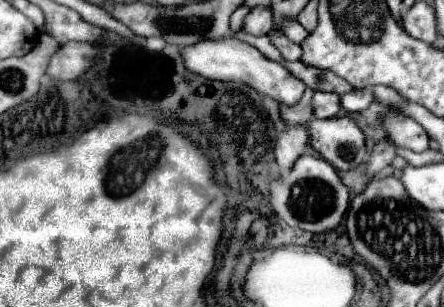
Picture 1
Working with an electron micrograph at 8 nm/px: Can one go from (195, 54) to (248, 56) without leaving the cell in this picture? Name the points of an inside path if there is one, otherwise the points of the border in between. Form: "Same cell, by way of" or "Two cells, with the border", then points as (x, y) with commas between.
Same cell, by way of (221, 55)

